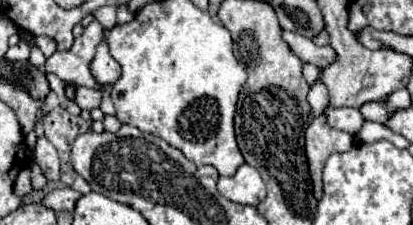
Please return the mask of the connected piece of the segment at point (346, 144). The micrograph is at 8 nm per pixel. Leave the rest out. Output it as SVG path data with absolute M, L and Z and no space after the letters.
M325 116L313 118L313 122L305 130L305 154L309 162L309 172L313 180L313 194L317 200L323 196L323 184L321 184L321 170L325 166L325 160L333 152L347 152L355 146L353 136L341 130L329 128Z

